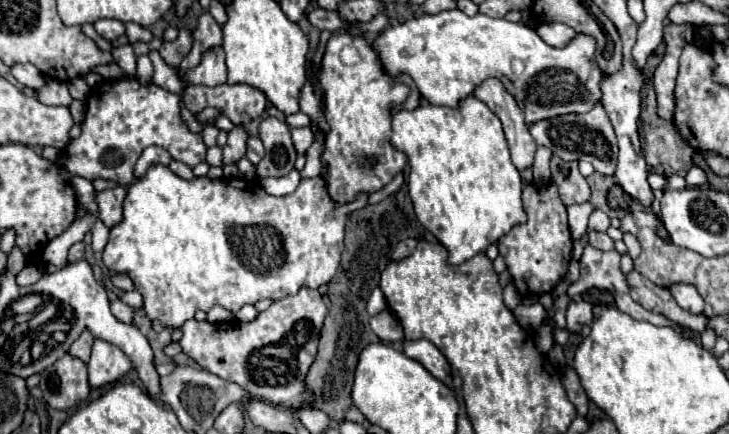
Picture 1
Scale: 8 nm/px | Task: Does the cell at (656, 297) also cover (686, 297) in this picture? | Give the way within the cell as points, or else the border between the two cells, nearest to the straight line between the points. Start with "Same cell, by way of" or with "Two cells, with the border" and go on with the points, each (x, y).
Two cells, with the border (669, 289), (669, 292), (671, 292), (673, 298), (677, 301), (677, 304), (681, 308), (684, 308), (687, 312), (693, 314), (704, 313)

